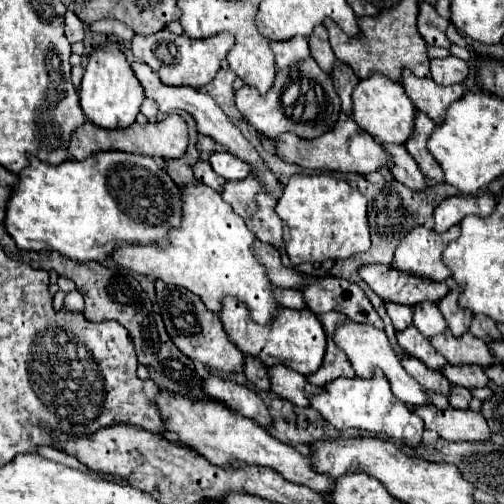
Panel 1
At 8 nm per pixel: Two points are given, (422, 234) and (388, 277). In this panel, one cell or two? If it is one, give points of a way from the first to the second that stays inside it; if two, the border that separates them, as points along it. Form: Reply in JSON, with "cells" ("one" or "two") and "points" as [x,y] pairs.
{"cells":"two","points":[[393,265],[395,266],[395,269],[398,269],[401,273],[410,273],[415,275],[415,277],[427,278],[429,281],[448,281]]}

